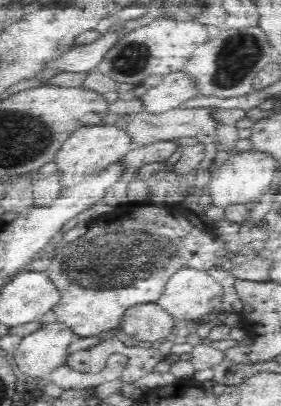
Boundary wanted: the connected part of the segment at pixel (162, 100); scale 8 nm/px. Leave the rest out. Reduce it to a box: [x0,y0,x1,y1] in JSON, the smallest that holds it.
[138,71,198,114]

